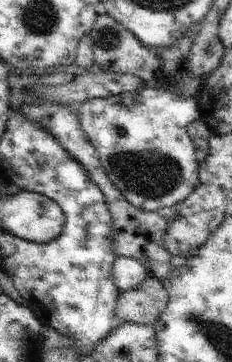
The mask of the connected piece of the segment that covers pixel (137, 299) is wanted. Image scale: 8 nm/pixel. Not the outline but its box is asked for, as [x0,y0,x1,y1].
[115,276,168,325]

